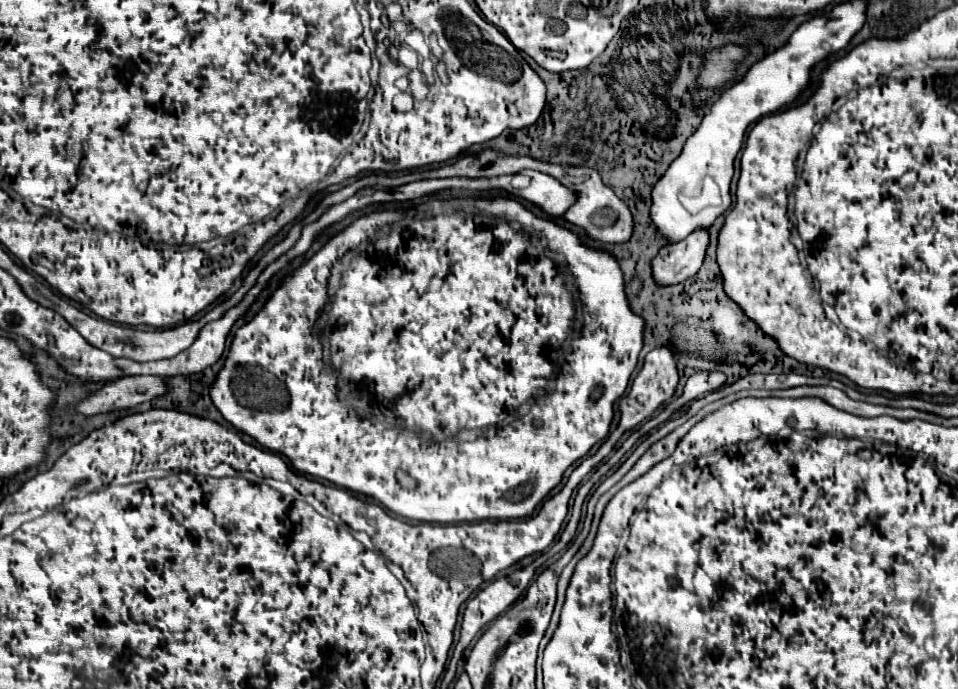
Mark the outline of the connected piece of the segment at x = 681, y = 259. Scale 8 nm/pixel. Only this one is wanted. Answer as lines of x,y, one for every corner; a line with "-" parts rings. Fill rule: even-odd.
707,229
695,231
679,243
665,245
651,261
653,279
657,285
669,287
679,285
685,279
693,277
703,265
705,249
709,245

